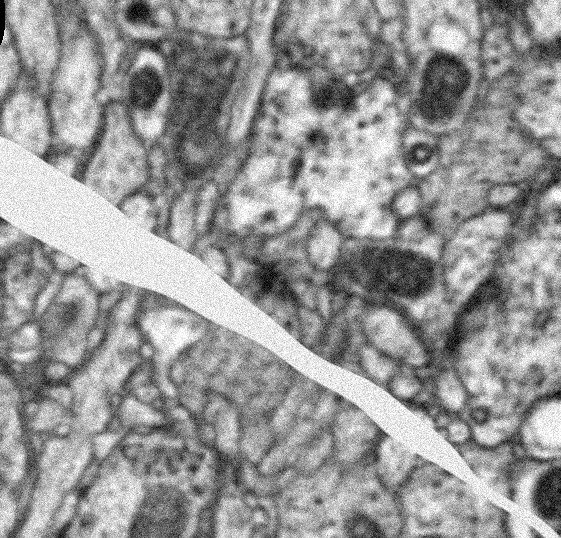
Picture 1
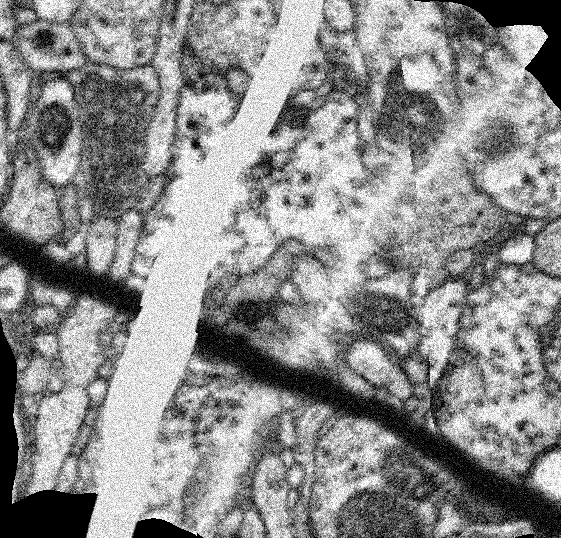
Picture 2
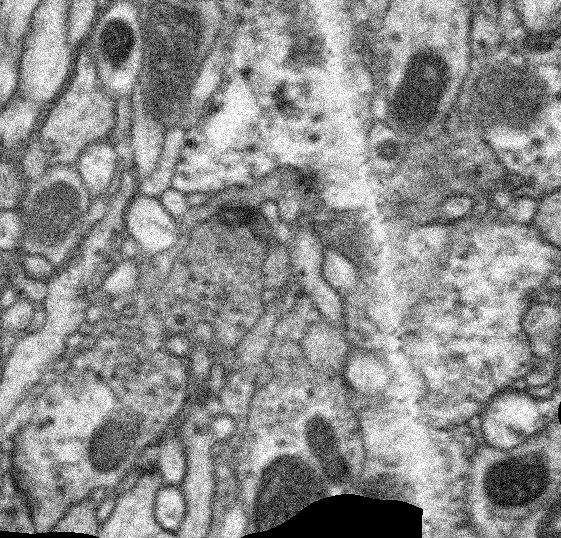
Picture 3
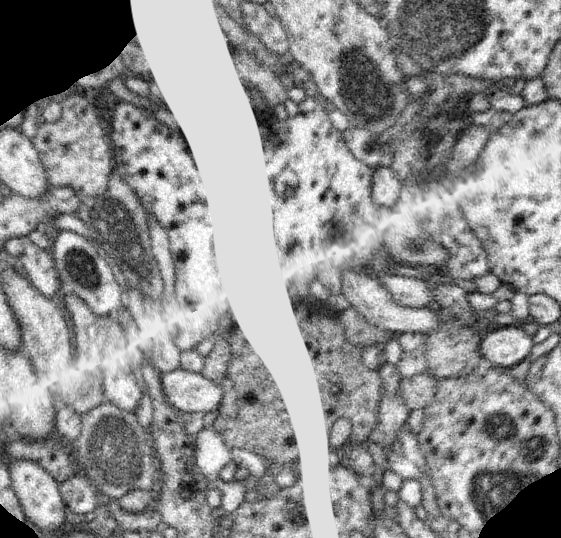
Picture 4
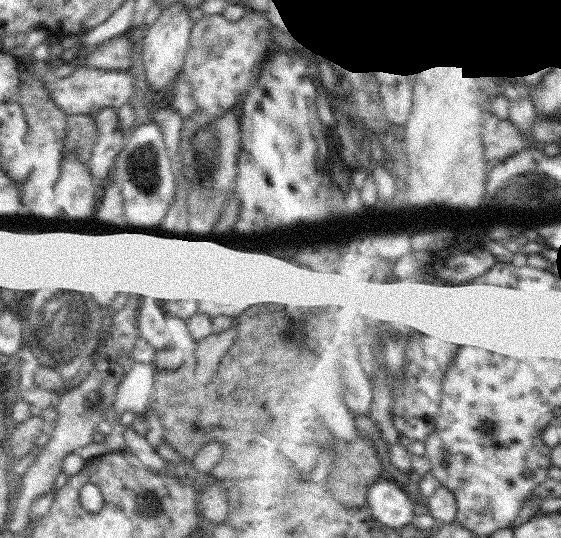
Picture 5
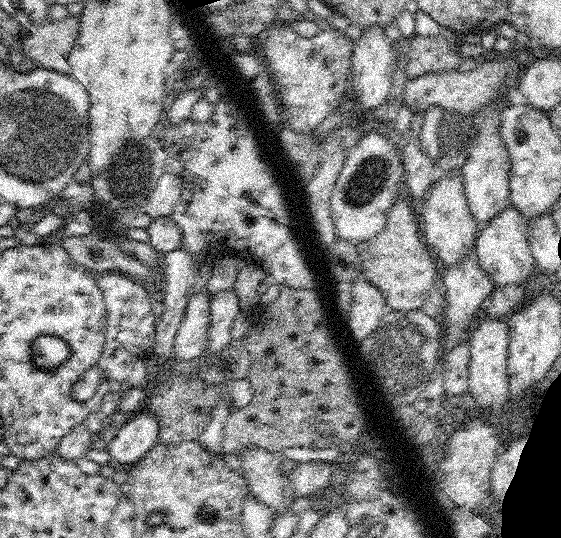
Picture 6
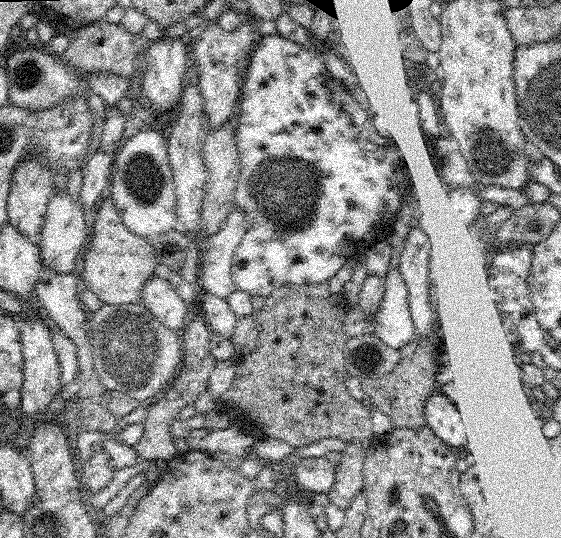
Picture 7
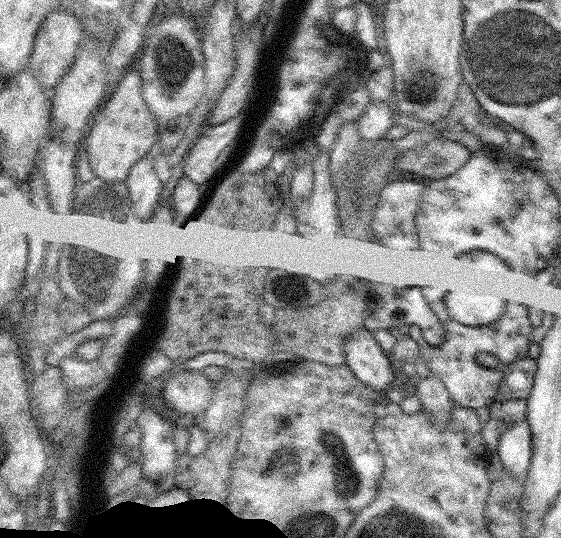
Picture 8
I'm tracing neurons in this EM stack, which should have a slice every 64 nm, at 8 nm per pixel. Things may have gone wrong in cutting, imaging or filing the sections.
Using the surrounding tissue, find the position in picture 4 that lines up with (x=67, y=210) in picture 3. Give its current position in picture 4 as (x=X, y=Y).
(x=122, y=436)

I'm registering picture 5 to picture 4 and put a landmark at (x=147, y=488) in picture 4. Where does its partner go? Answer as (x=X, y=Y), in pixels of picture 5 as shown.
(x=65, y=372)

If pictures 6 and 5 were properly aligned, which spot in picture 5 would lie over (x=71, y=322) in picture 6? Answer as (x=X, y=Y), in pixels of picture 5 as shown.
(x=471, y=398)

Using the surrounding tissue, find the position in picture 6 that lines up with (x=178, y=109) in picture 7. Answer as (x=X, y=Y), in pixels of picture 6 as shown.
(x=349, y=119)

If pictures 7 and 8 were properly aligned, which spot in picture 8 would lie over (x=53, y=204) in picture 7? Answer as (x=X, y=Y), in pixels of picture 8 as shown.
(x=83, y=50)

